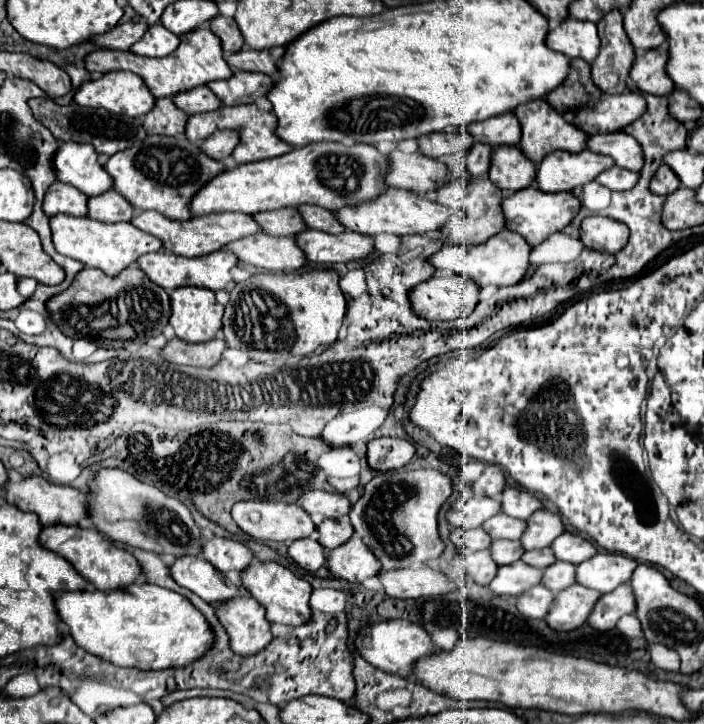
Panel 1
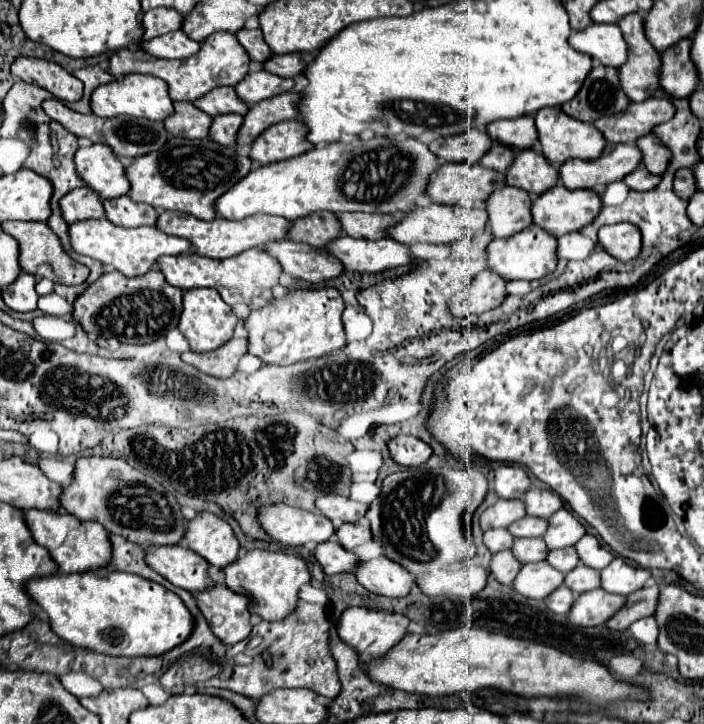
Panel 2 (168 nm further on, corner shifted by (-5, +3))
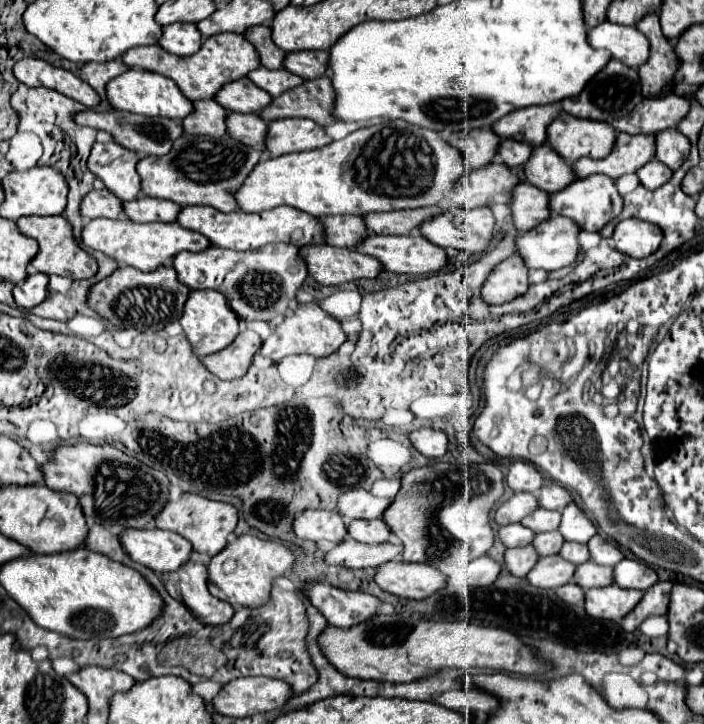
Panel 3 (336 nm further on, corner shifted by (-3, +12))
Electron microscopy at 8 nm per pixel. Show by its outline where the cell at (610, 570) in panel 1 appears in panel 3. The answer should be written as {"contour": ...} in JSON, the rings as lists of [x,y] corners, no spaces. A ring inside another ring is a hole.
{"contour":[[[625,558],[615,566],[615,584],[621,588],[635,588],[635,590],[647,590],[657,582],[657,572],[641,562],[641,560],[629,560]]]}

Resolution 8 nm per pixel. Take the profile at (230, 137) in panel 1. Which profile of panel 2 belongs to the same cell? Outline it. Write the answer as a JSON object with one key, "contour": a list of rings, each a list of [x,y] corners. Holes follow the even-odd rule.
{"contour":[[[295,91],[283,93],[283,95],[275,95],[271,99],[263,99],[259,103],[255,103],[253,107],[249,107],[243,125],[239,129],[239,137],[237,137],[237,147],[243,145],[251,145],[257,135],[261,135],[267,127],[285,121],[285,119],[297,119],[299,113],[293,115],[293,103],[299,101],[299,95],[295,95]]]}

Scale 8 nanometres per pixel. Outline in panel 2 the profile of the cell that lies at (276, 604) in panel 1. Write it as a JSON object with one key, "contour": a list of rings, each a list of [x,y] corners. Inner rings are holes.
{"contour":[[[253,549],[243,553],[235,563],[227,565],[223,573],[225,573],[225,585],[235,593],[249,595],[251,613],[265,621],[279,621],[291,615],[295,603],[299,603],[299,589],[311,581],[307,565],[301,557],[263,551],[263,549]]]}

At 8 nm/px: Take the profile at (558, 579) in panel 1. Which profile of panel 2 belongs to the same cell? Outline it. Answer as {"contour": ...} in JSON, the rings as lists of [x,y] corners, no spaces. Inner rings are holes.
{"contour":[[[579,563],[575,569],[571,569],[567,575],[565,575],[565,581],[563,581],[565,587],[569,587],[573,593],[583,593],[583,591],[591,591],[591,589],[597,589],[601,583],[599,583],[599,573],[583,563]]]}

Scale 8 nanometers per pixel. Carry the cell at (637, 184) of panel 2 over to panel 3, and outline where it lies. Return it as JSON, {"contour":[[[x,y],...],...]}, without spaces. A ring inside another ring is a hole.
{"contour":[[[651,160],[637,170],[637,176],[645,188],[657,190],[661,188],[661,184],[669,182],[669,176],[673,176],[673,170],[665,168],[665,164],[661,164],[659,160]]]}

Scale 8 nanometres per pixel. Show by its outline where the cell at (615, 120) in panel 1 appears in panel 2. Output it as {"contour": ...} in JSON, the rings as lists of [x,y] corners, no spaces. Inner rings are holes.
{"contour":[[[649,97],[641,103],[629,103],[623,113],[601,117],[593,125],[603,133],[607,141],[613,143],[633,143],[639,137],[651,133],[651,129],[667,119],[671,119],[675,107],[669,99]]]}

